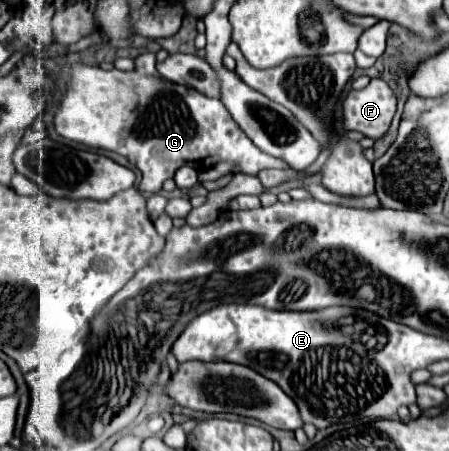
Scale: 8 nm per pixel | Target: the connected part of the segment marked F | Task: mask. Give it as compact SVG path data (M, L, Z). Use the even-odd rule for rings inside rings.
M371 79L365 89L351 89L342 101L343 129L359 131L377 141L389 131L395 109L397 99L391 87L381 79Z

